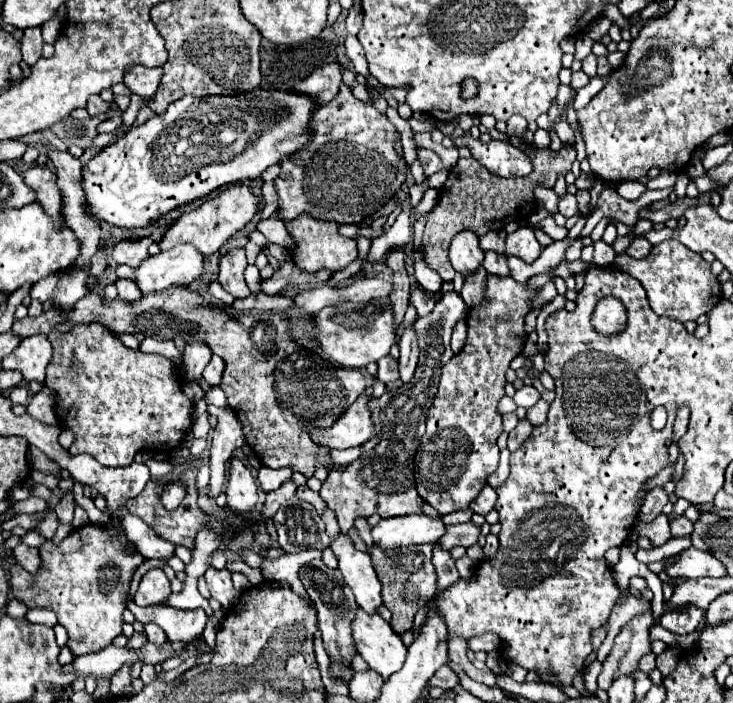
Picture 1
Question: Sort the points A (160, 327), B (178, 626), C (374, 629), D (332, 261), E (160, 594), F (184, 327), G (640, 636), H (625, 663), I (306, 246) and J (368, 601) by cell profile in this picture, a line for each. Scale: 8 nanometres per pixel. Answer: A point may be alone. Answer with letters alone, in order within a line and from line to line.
A F
B
C
D I
E
G H
J

